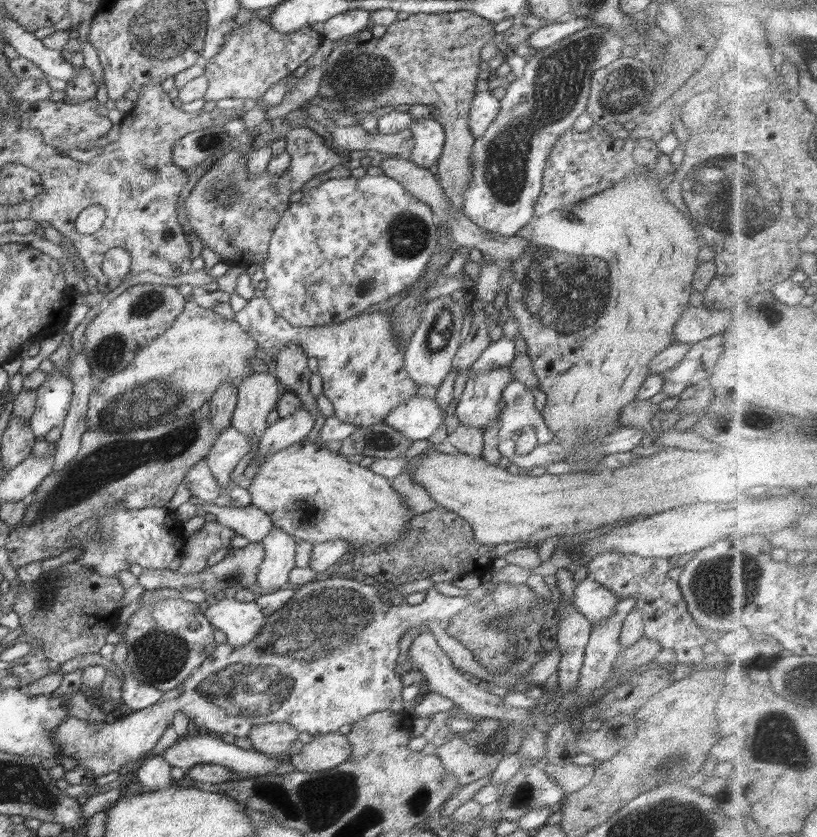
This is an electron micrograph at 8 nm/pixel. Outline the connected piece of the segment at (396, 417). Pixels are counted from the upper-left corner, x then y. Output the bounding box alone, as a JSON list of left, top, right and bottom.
[384,393,445,440]

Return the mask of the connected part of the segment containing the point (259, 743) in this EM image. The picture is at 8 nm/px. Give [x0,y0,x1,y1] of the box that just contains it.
[247,723,299,756]

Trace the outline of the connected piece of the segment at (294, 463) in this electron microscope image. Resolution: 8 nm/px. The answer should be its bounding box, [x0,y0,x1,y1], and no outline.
[246,439,415,557]

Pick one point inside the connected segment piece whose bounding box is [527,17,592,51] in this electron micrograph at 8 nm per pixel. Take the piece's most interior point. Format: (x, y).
(548, 35)

